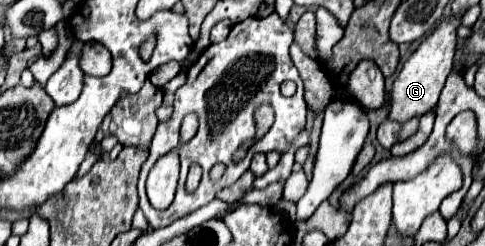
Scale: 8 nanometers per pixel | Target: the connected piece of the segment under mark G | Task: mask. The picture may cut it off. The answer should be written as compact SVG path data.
M459 17L445 19L441 25L419 45L419 49L407 59L401 73L397 75L391 93L389 93L389 119L405 123L411 117L423 115L435 109L437 99L441 95L441 87L445 85L445 75L449 75L449 67L453 67L455 57L455 29L459 25Z

